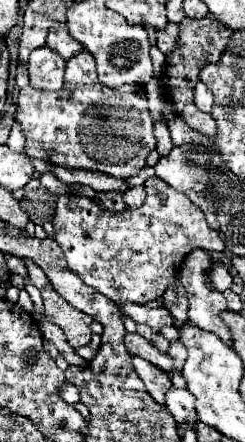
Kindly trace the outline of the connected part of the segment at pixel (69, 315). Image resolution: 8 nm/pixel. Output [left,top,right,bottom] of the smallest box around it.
[24,259,94,349]

